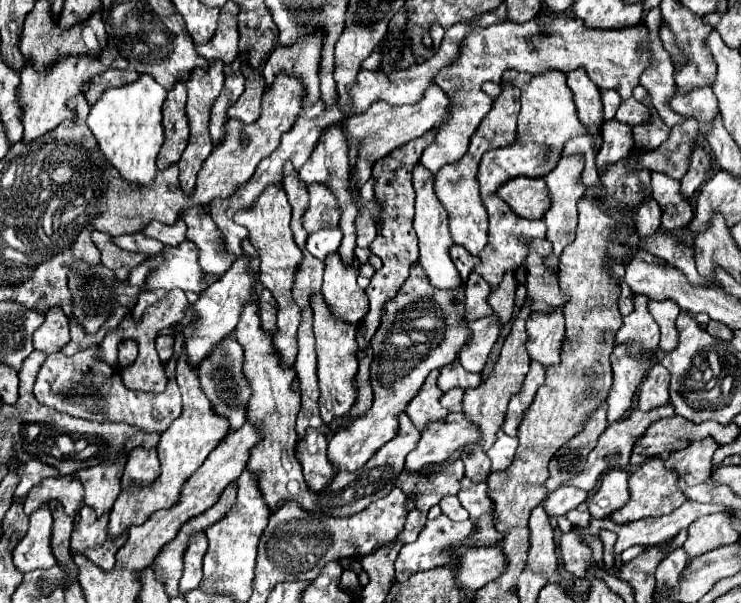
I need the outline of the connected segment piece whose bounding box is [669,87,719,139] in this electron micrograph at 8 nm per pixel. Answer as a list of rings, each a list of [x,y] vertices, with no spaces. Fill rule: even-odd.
[[[693,87],[689,93],[681,93],[679,89],[675,89],[669,107],[681,115],[704,118],[698,121],[699,139],[706,138],[715,115],[719,114],[717,97],[711,87]]]

